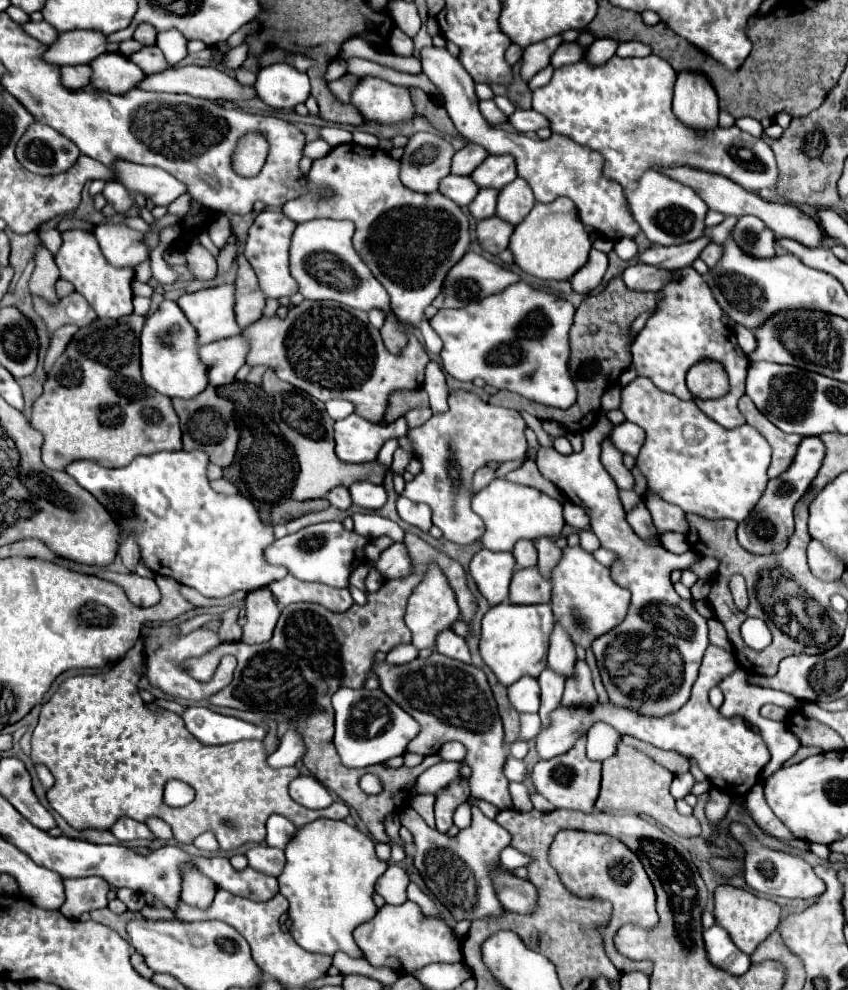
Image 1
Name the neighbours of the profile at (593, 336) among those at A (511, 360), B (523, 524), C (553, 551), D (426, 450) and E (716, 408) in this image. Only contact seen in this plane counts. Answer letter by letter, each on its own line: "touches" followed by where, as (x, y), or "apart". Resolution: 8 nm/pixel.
A: touches (569, 373)
B: apart
C: apart
D: touches (502, 406)
E: touches (631, 354)

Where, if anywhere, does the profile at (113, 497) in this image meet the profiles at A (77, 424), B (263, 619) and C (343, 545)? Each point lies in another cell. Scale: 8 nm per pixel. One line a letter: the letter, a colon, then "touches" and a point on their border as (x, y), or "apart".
A: touches (123, 466)
B: touches (256, 589)
C: touches (274, 563)

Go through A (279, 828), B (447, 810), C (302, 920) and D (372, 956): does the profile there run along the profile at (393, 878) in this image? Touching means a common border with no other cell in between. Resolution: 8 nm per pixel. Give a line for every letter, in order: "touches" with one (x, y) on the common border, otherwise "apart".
A: apart
B: apart
C: touches (380, 876)
D: touches (396, 905)

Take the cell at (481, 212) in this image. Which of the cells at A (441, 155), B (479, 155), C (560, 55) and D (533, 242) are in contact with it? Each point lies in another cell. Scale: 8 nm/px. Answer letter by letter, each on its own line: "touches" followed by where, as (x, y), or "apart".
A: apart
B: apart
C: apart
D: apart

